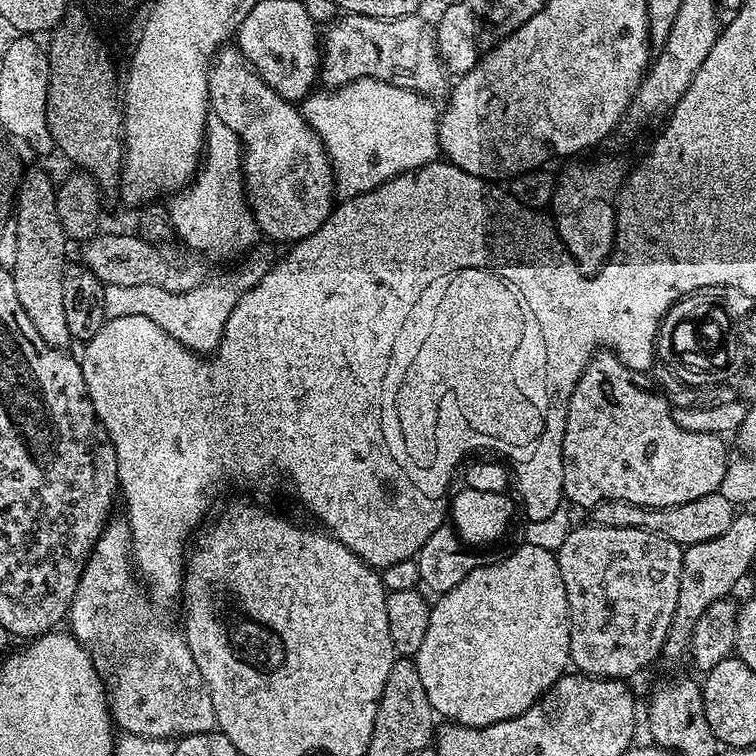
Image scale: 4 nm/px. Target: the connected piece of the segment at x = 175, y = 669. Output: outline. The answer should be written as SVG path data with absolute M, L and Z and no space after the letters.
M109 519L88 555L66 617L67 627L92 653L96 673L106 685L112 719L121 733L167 740L211 732L216 728L214 702L210 702L198 662L190 654L183 631L167 628L156 613L157 605L132 581L128 522L119 519Z

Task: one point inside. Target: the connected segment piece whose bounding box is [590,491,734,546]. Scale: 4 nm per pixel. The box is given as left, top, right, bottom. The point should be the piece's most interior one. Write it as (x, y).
(688, 523)

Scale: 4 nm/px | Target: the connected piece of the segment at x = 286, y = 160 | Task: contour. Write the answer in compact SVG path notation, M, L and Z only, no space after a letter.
M232 46L221 48L212 58L208 103L211 115L226 122L240 139L244 194L261 233L287 242L314 234L334 207L332 160L299 107L281 98Z

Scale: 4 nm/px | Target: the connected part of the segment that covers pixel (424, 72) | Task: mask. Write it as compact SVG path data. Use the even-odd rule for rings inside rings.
M344 14L325 32L328 33L322 36L318 73L319 83L325 89L341 88L358 78L378 78L411 92L419 92L433 102L447 97L450 73L440 61L433 25L427 24L420 14L393 20Z

